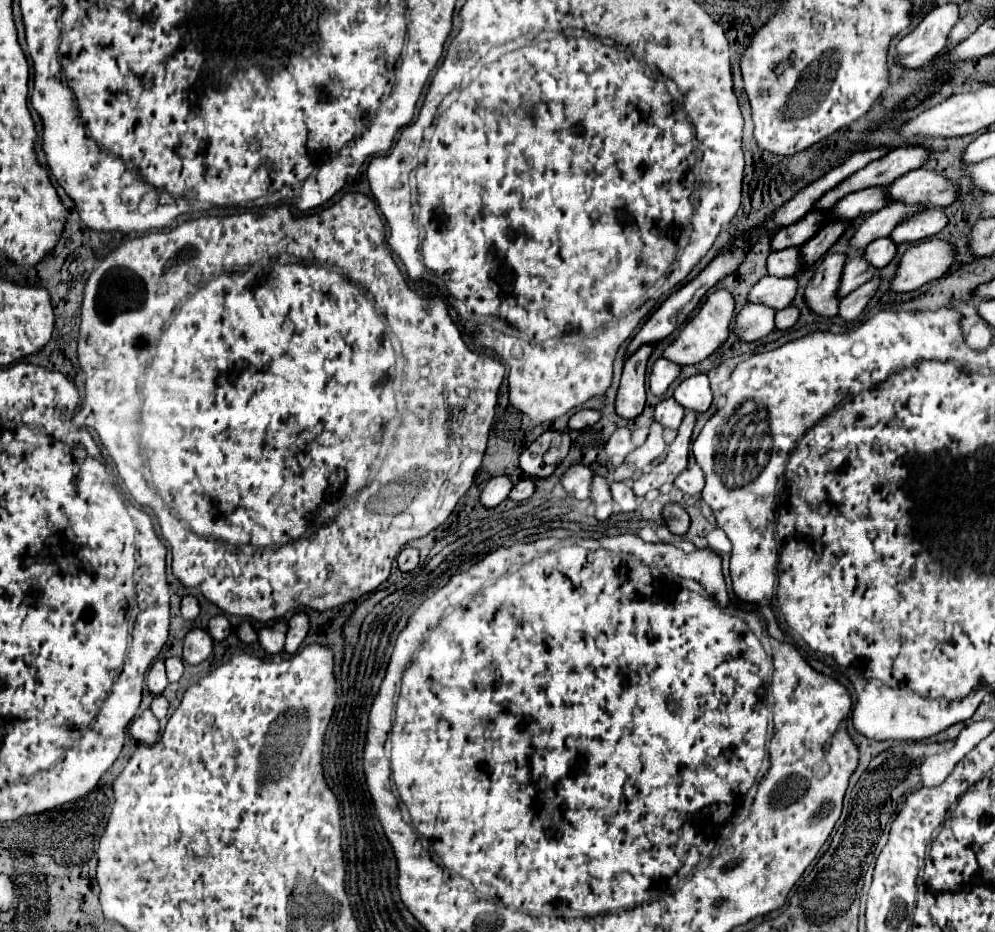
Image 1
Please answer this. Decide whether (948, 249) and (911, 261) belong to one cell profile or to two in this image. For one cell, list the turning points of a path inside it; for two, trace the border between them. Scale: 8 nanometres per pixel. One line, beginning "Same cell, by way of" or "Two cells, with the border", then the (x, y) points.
Same cell, by way of (929, 261)

